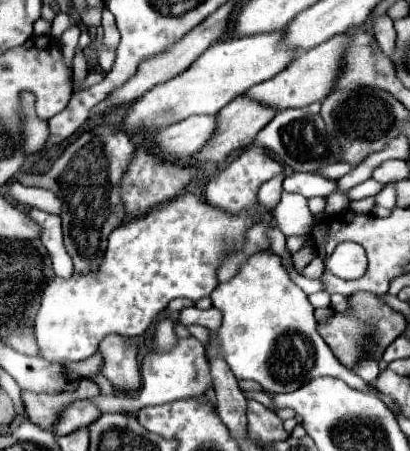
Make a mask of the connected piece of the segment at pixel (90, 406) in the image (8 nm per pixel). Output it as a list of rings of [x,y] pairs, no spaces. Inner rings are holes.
[[[73,401],[73,405],[65,409],[65,415],[61,415],[61,421],[53,425],[53,433],[69,435],[81,427],[89,427],[93,421],[97,421],[97,417],[101,417],[101,411],[93,401]]]

